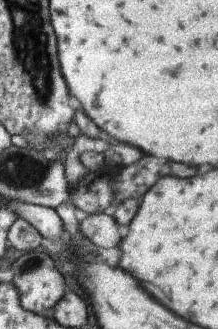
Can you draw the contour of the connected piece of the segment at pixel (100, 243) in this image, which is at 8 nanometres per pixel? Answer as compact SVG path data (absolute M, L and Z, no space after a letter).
M110 213L79 214L78 228L86 242L95 248L113 248L119 242L117 224Z

